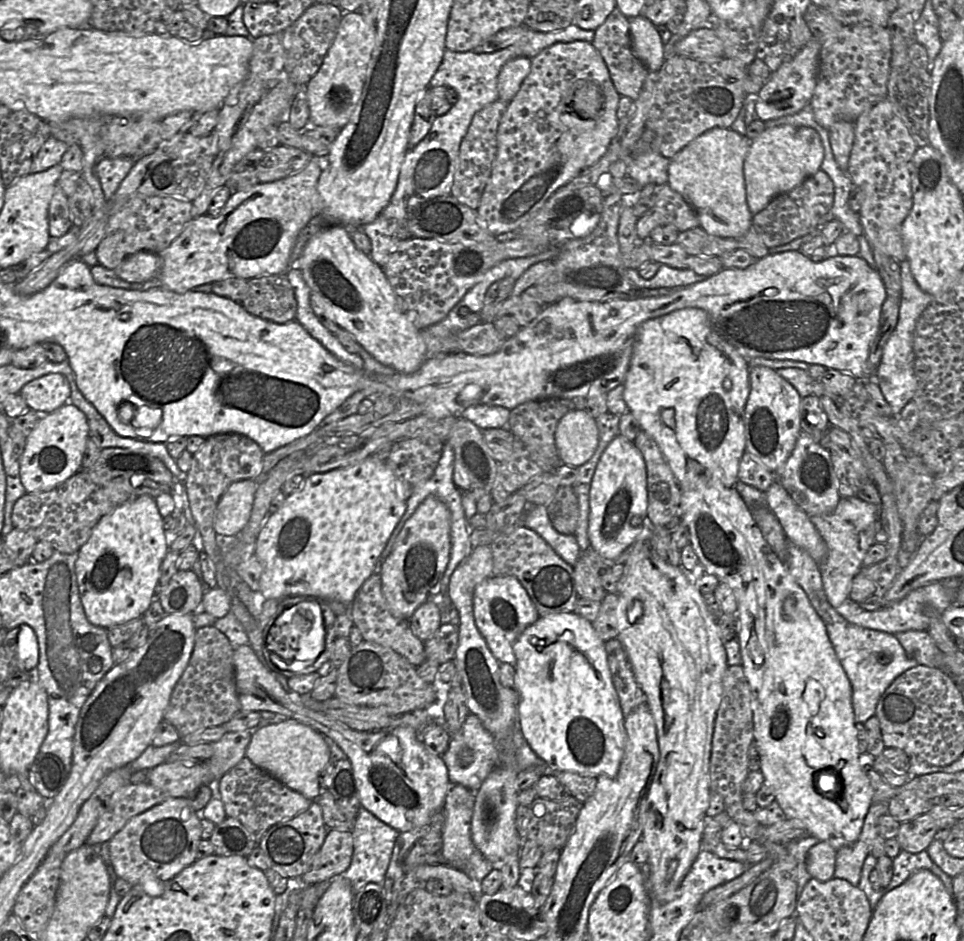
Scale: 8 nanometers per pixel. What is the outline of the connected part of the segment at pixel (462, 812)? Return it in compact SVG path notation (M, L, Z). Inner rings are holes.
M450 782L443 806L442 856L446 864L464 872L472 880L482 881L494 869L494 864L479 852L471 838L474 803L474 792L461 784Z

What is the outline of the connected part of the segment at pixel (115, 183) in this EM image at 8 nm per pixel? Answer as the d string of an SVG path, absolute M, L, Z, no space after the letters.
M132 157L102 158L95 166L105 201L116 192L135 163Z

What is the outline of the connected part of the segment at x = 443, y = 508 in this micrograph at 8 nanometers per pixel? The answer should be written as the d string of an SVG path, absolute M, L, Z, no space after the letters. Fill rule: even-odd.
M428 496L406 521L397 536L392 551L382 565L382 592L394 616L409 620L423 603L432 601L442 592L442 577L451 551L451 514L447 506L435 496Z

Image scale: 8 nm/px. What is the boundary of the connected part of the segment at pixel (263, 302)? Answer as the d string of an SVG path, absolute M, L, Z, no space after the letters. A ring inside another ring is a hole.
M286 273L248 280L248 291L241 305L251 315L277 324L286 324L296 319L297 301Z

